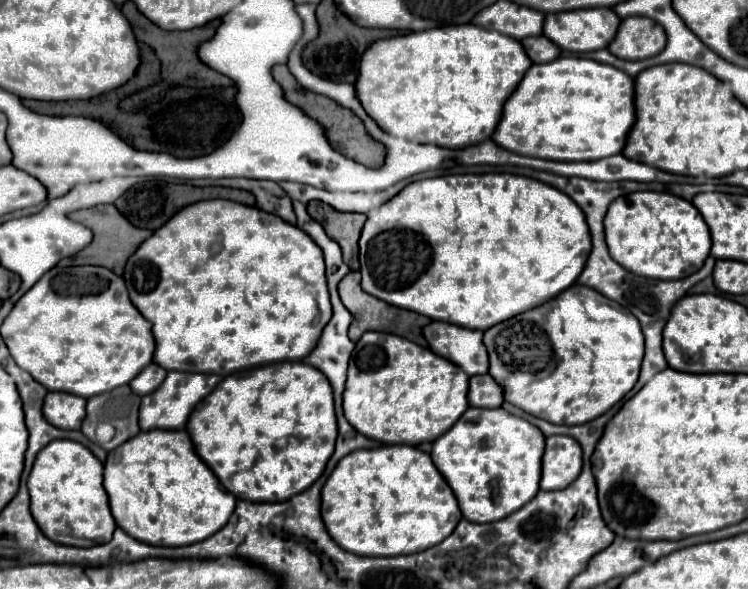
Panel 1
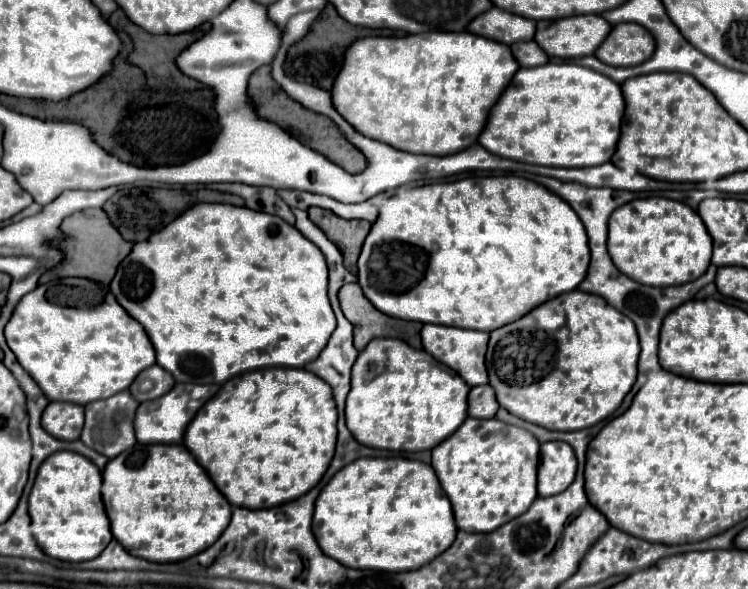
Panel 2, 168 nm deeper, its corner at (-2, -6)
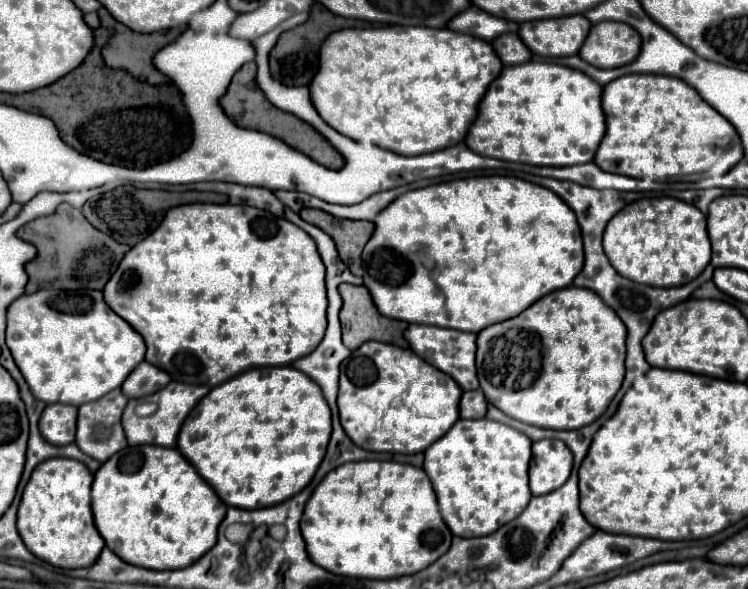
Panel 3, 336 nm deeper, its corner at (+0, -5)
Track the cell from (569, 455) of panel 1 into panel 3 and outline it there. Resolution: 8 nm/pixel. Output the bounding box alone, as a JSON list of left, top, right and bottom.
[529,439,573,495]

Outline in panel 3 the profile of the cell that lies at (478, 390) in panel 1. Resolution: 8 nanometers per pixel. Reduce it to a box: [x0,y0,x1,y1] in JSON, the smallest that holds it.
[459,391,487,419]

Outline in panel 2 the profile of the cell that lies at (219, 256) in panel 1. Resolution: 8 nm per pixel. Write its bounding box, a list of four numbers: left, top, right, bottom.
[111,204,335,384]

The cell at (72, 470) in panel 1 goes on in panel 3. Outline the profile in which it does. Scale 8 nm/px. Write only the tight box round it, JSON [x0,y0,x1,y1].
[17,459,105,569]

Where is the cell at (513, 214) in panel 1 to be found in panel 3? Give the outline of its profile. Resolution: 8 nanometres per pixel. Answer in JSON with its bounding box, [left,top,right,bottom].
[363,175,583,333]

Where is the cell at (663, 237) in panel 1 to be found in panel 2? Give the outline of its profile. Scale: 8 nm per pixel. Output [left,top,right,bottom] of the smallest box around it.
[607,198,711,286]

